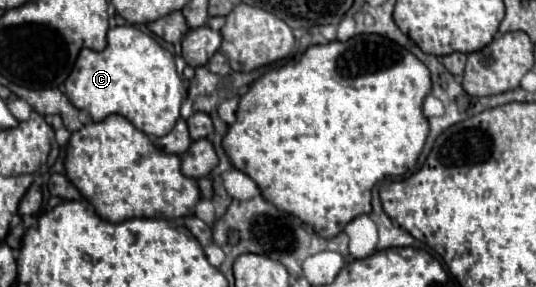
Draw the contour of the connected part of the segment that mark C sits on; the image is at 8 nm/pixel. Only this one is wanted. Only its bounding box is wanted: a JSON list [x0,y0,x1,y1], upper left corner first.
[65,26,183,136]

